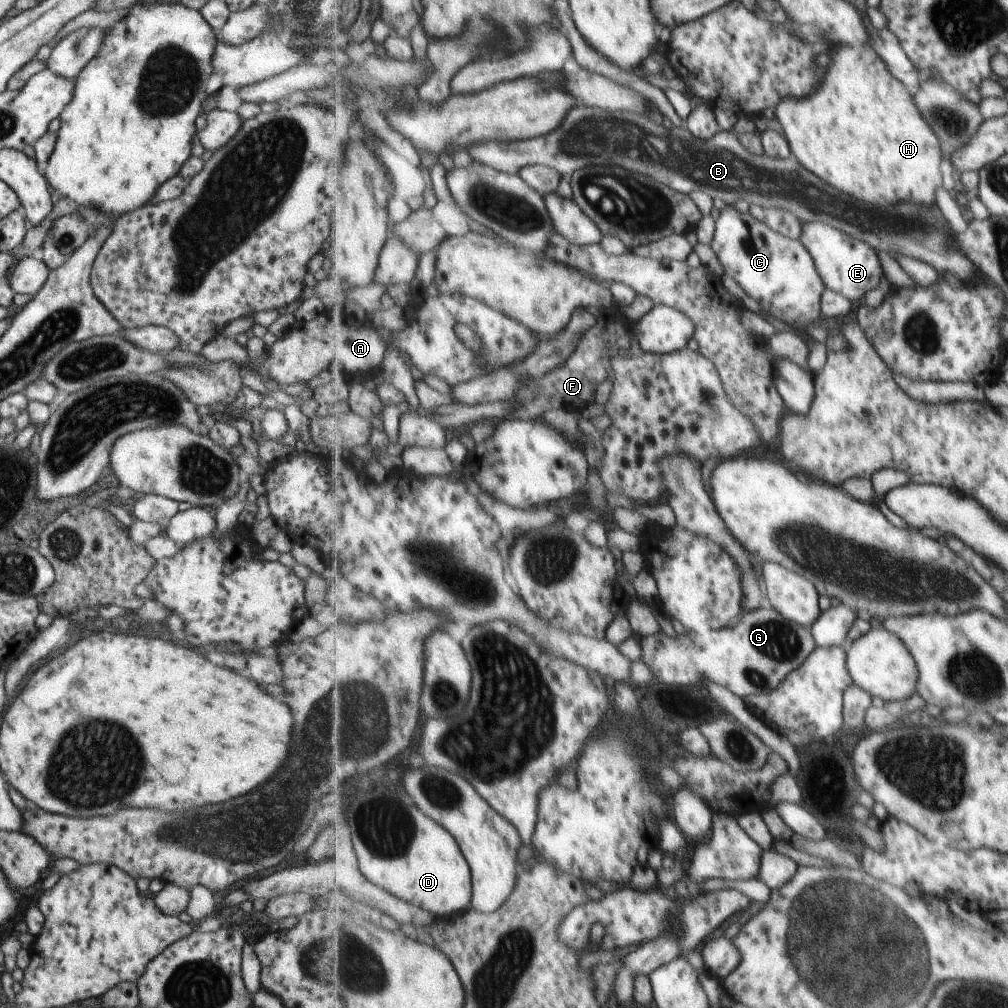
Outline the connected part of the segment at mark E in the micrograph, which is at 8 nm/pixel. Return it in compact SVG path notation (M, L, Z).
M802 222L803 235L800 239L813 256L819 275L826 288L843 294L849 300L863 300L867 294L879 287L879 280L884 276L877 252L871 244L853 238L838 227L823 222Z

